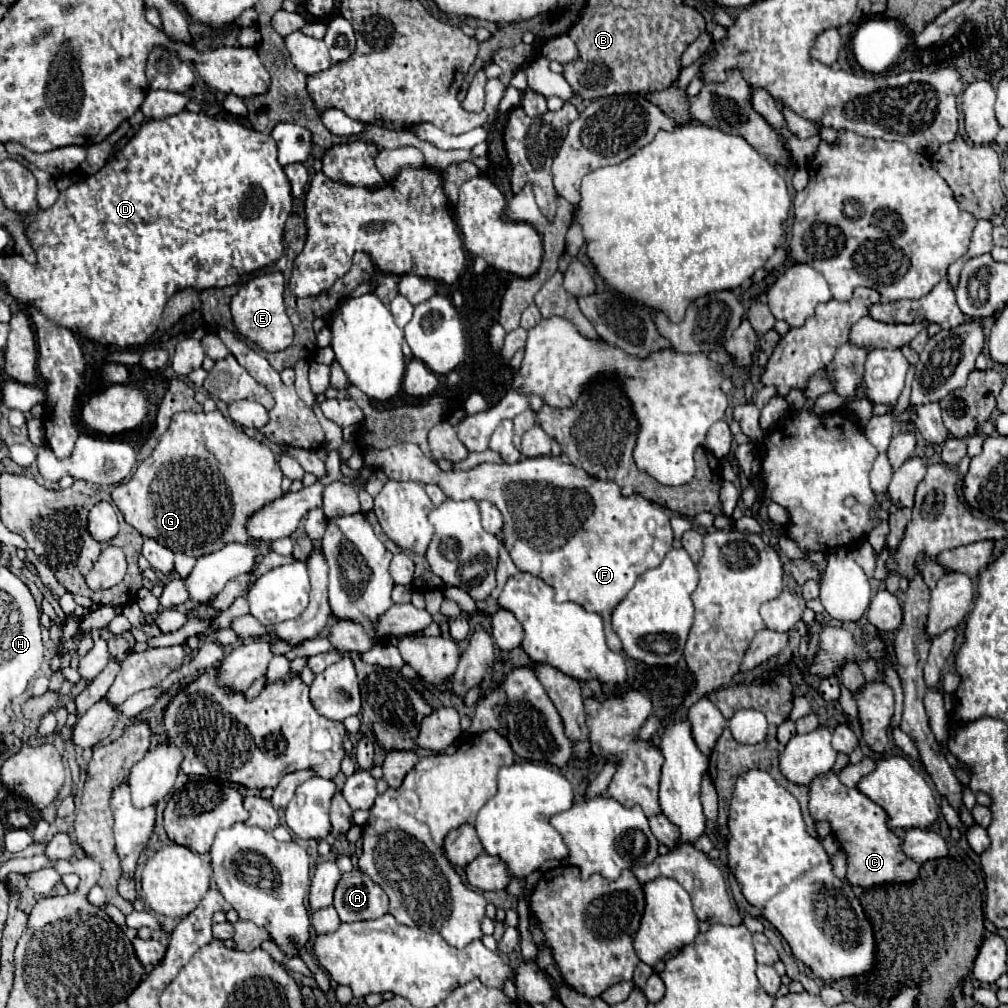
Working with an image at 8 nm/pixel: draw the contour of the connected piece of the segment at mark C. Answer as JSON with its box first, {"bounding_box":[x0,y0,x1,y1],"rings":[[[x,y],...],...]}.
{"bounding_box":[809,771,919,887],"rings":[[[829,771],[809,785],[809,811],[817,821],[829,821],[833,835],[847,853],[847,879],[853,885],[873,887],[879,883],[907,883],[919,873],[919,865],[899,851],[901,839],[887,827],[887,813],[859,789],[845,787],[839,777]]]}

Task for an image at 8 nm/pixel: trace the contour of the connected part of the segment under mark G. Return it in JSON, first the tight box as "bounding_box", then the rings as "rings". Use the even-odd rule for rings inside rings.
{"bounding_box":[111,409,283,557],"rings":[[[219,409],[211,413],[181,411],[173,415],[169,429],[161,437],[161,443],[155,447],[153,467],[139,467],[139,471],[135,471],[127,483],[123,481],[113,489],[111,499],[123,513],[125,521],[133,525],[143,537],[157,539],[171,551],[187,551],[189,555],[199,557],[201,553],[217,549],[217,543],[245,543],[245,539],[249,539],[245,531],[247,517],[265,503],[283,495],[281,479],[283,473],[275,461],[273,451],[261,441],[249,437]],[[177,461],[183,461],[183,469],[169,469]]]}

